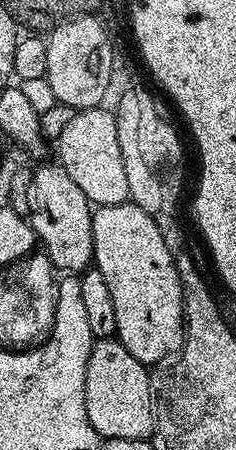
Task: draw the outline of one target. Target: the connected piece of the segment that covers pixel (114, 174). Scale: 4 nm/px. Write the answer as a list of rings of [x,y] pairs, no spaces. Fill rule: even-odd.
[[[108,107],[82,108],[74,111],[71,123],[55,141],[56,163],[71,174],[71,179],[93,206],[115,206],[129,200],[127,174],[123,171],[123,154],[119,150],[117,118]]]

